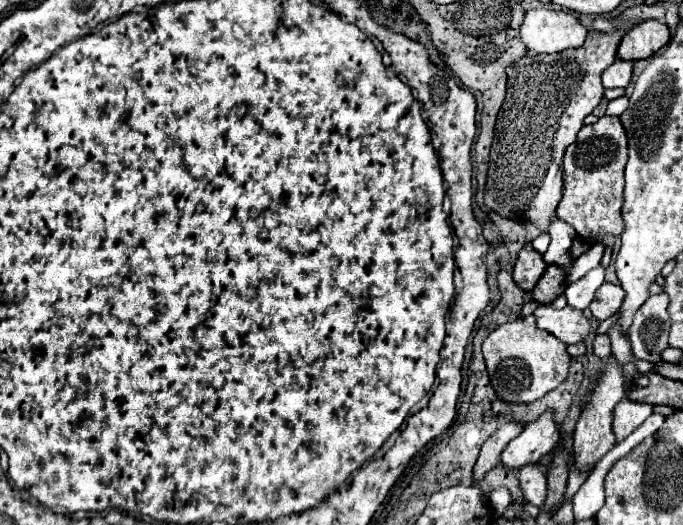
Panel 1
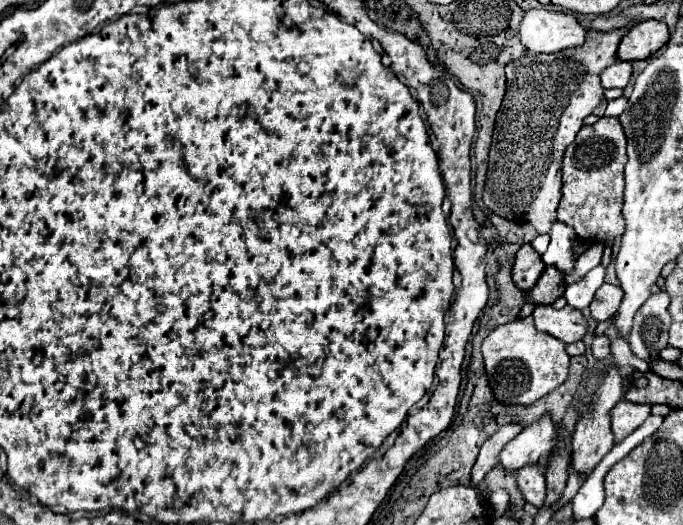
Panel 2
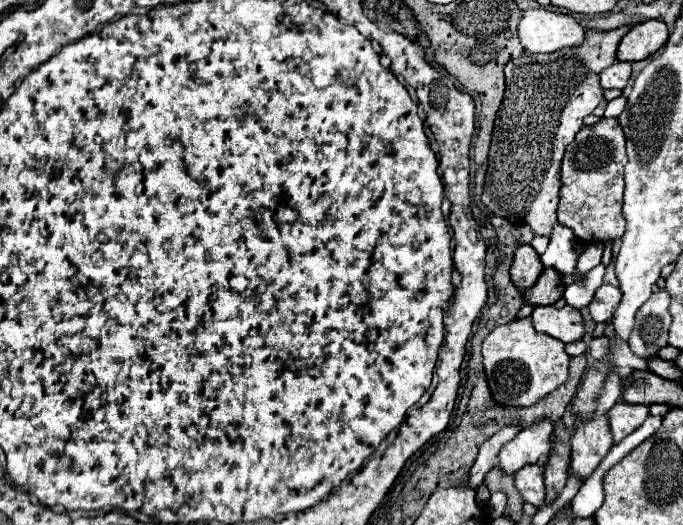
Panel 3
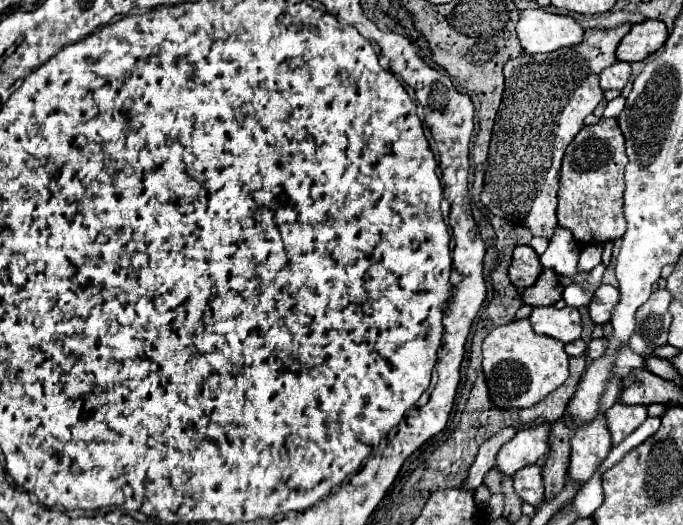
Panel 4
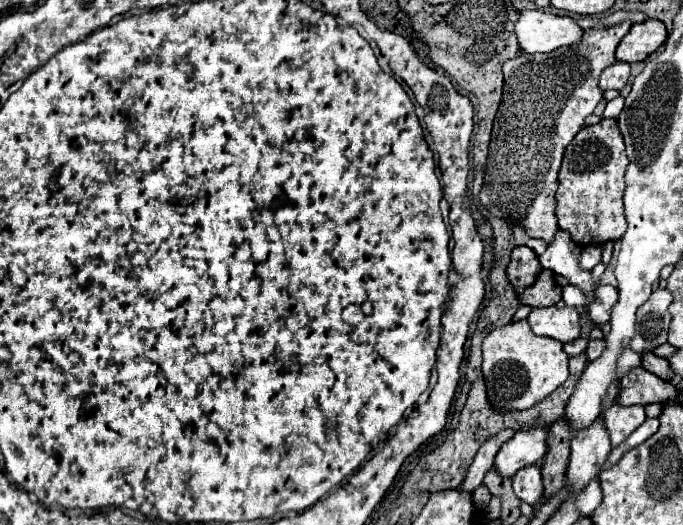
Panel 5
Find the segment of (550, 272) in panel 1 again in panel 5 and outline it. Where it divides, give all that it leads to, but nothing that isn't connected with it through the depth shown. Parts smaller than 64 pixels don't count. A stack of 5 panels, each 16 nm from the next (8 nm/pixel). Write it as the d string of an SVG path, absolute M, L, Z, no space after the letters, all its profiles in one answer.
M542 270L538 280L534 282L534 286L524 288L520 292L520 302L528 304L532 308L540 308L540 306L554 306L562 296L562 286L556 282L556 274Z

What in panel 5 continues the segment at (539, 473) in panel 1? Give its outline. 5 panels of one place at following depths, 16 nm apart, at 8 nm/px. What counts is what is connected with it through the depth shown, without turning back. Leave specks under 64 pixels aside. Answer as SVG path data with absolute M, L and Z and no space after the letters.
M526 466L520 468L514 478L512 478L512 486L514 492L520 500L528 502L528 504L538 504L544 496L544 486L542 486L542 474L538 466Z

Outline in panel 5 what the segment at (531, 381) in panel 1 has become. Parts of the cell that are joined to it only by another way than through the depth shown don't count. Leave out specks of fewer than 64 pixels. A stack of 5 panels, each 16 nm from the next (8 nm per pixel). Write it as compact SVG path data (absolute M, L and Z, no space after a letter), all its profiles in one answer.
M528 320L510 322L506 326L500 326L492 330L482 344L482 372L488 388L488 398L496 410L526 410L534 406L536 402L544 400L550 392L554 392L564 380L568 378L568 354L564 352L564 344L558 340L552 340L548 336L536 336L528 324Z

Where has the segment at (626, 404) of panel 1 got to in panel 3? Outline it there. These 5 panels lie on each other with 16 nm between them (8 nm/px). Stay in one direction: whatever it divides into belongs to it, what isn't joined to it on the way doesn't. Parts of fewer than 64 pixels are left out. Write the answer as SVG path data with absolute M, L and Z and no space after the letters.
M620 400L610 412L610 430L614 436L614 444L624 440L628 434L632 434L650 414L650 406L646 404L628 404Z

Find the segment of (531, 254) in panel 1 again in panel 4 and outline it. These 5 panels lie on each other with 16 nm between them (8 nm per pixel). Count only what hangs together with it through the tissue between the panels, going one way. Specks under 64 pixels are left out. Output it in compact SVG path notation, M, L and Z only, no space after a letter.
M516 246L514 258L510 264L510 280L518 290L530 288L536 278L542 272L542 264L538 260L538 254L530 246Z

